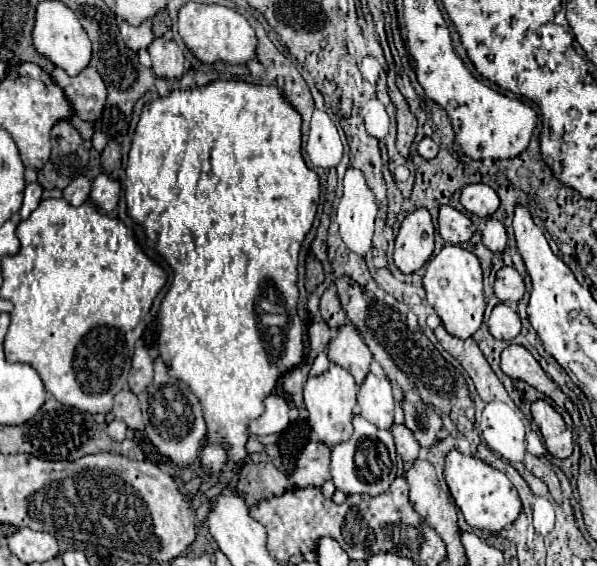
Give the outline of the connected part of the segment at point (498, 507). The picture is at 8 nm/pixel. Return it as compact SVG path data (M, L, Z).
M451 450L445 456L445 482L449 486L449 492L457 504L457 508L463 512L467 524L471 528L479 528L479 530L489 530L493 534L499 534L503 528L507 528L511 522L515 522L515 518L521 512L521 500L519 494L515 490L515 486L511 484L511 480L495 470L493 466L485 464L483 460L469 456L469 454L461 454L459 450Z

